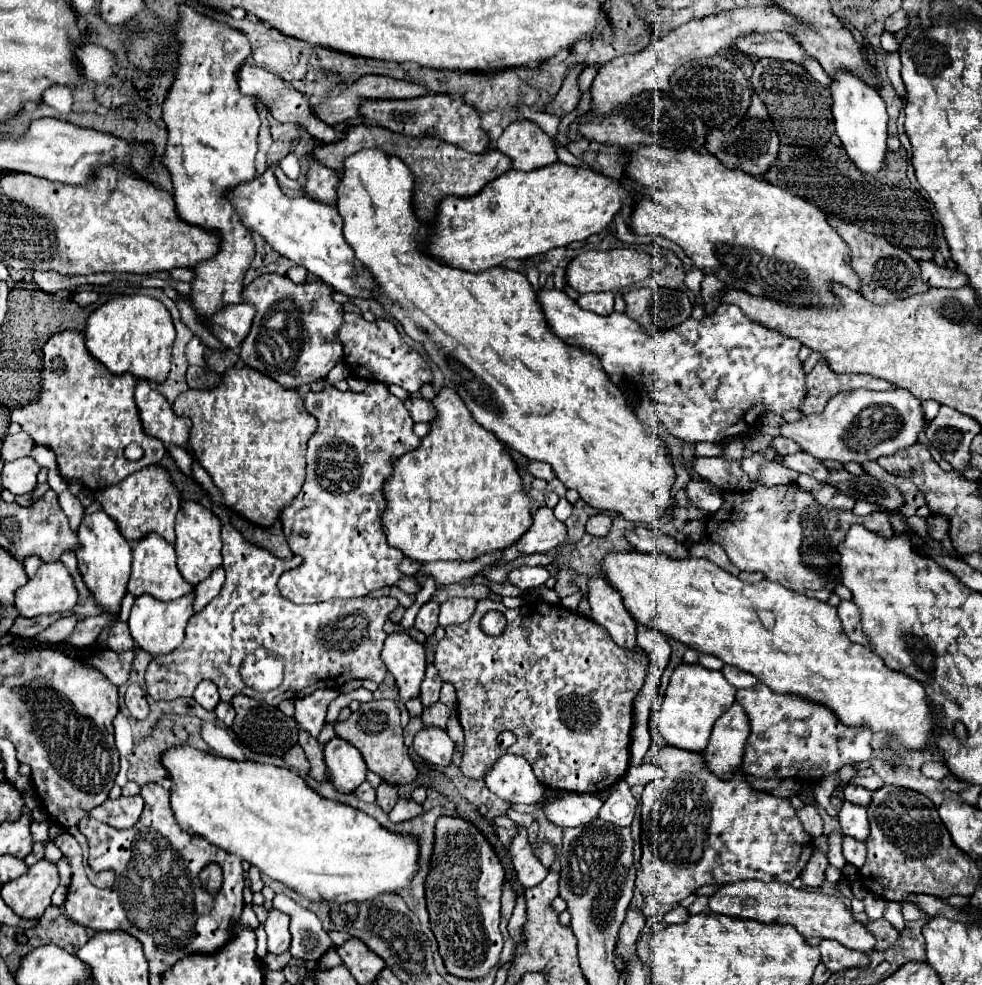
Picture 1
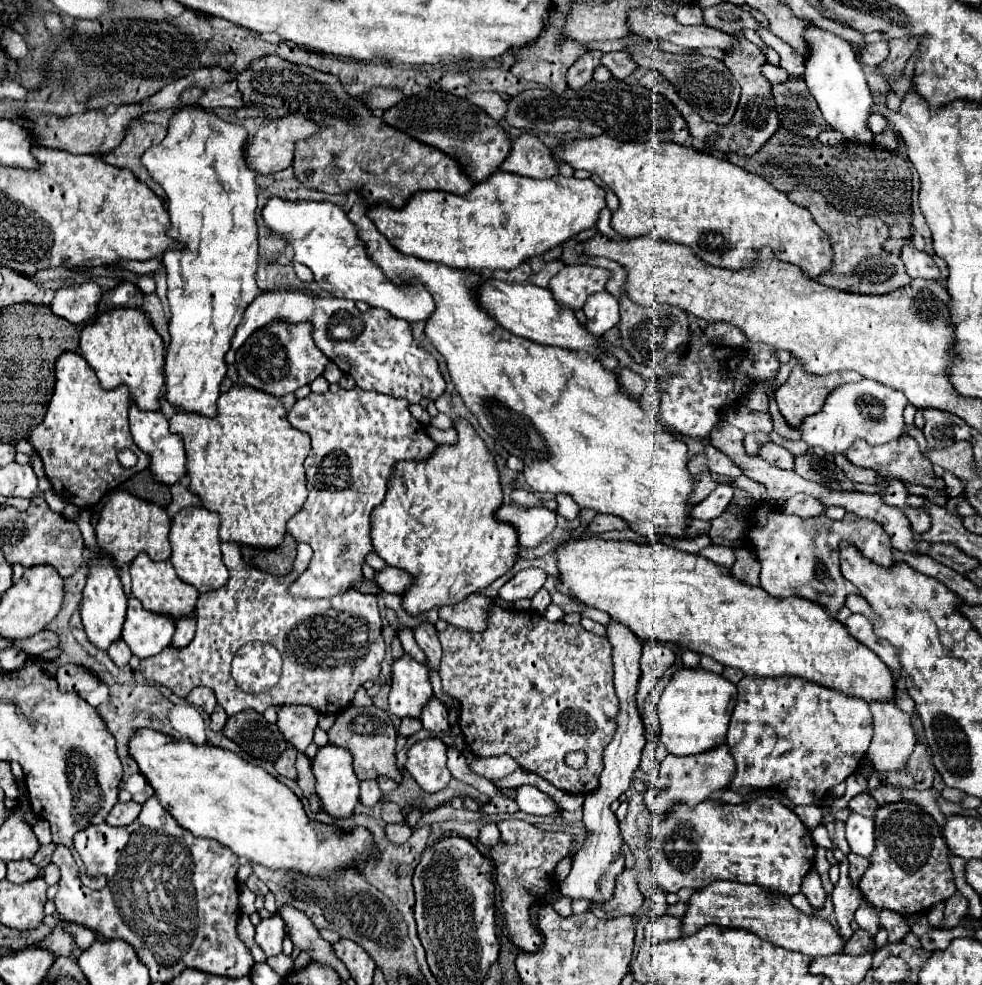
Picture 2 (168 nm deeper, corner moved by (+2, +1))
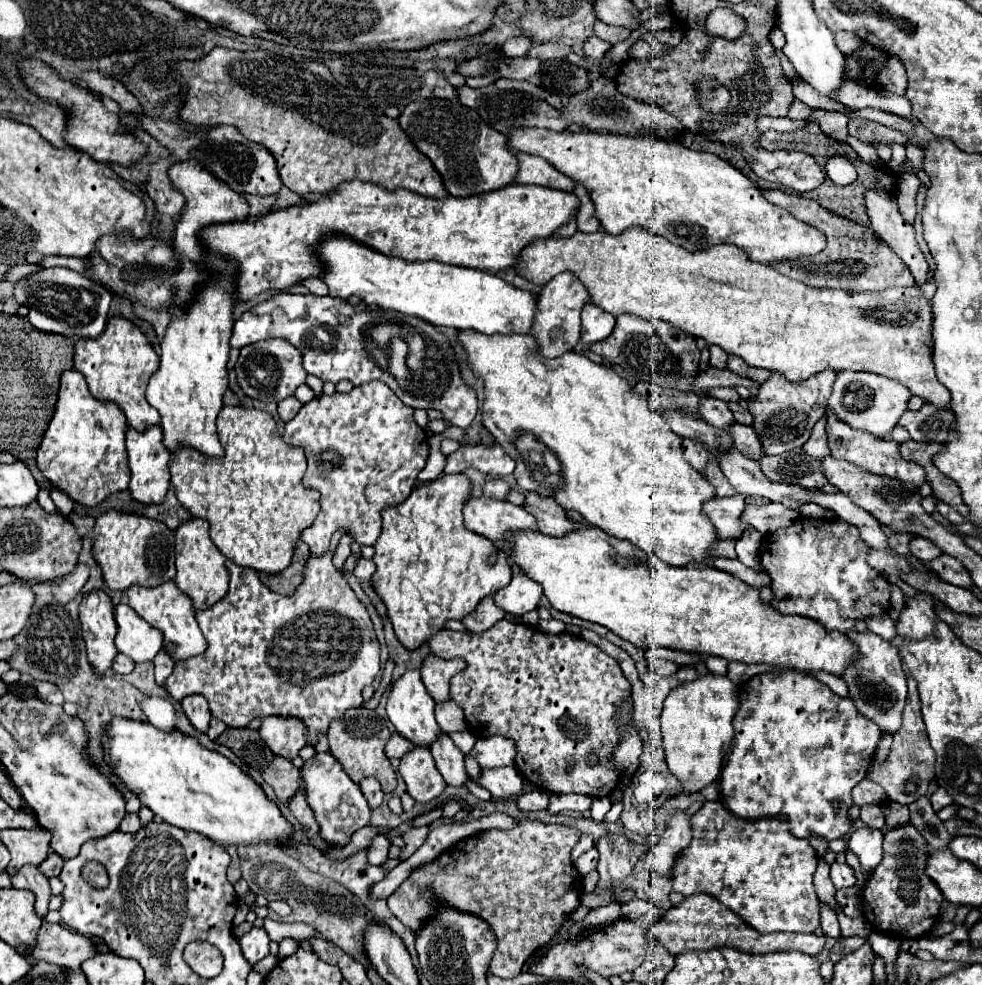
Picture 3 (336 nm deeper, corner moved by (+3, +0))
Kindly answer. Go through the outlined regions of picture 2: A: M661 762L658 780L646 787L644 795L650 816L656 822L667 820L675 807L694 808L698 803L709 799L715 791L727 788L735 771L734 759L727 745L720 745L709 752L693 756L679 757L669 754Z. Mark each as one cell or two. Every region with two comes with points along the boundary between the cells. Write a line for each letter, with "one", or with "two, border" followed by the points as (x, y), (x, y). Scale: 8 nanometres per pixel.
A: one

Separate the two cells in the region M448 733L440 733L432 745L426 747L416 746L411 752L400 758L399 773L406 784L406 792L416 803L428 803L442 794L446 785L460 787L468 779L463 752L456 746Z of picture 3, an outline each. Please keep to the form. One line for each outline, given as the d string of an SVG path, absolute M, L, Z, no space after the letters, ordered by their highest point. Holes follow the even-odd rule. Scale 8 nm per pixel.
M442 732L427 748L431 750L438 773L441 773L446 785L460 787L464 786L468 775L463 752L453 742L448 733Z
M416 746L400 758L399 773L406 784L406 792L416 803L428 803L439 797L446 788L445 779L426 747Z

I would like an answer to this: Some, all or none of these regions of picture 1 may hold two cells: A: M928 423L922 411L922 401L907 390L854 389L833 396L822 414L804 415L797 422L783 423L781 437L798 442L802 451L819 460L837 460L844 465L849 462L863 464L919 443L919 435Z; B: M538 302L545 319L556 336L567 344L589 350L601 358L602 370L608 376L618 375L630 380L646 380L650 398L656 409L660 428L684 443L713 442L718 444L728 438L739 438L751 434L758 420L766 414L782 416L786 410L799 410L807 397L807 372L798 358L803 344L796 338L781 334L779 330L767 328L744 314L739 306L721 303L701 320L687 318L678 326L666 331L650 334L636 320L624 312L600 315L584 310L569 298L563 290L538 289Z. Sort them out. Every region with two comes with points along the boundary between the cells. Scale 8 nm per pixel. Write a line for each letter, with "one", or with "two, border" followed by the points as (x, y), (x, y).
A: one
B: one

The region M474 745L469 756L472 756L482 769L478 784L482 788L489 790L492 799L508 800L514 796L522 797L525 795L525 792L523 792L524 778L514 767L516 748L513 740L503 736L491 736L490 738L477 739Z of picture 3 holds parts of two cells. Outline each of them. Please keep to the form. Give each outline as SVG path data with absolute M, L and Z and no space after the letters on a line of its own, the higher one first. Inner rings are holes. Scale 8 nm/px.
M503 736L477 739L469 756L478 762L481 769L494 769L514 766L516 756L515 742Z
M505 766L490 770L482 769L478 784L489 790L492 799L508 800L514 796L522 797L525 795L523 779L516 767Z

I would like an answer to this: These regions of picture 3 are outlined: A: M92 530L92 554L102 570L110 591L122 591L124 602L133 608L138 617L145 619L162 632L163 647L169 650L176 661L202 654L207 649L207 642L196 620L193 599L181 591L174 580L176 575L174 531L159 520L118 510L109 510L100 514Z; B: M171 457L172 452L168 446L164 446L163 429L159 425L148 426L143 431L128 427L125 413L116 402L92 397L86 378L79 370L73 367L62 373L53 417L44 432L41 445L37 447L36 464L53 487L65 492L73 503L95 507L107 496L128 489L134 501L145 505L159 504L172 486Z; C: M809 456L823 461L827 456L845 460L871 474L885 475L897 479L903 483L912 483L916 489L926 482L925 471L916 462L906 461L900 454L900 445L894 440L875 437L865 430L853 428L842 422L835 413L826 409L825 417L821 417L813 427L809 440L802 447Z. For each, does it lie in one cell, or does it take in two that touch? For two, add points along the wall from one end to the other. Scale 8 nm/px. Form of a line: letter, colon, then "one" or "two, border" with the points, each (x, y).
A: two, border (173, 579), (170, 578), (159, 585), (153, 586), (133, 584), (123, 592)
B: two, border (128, 427), (125, 433), (125, 454), (129, 468), (128, 488)
C: two, border (825, 417), (824, 437), (830, 454)

